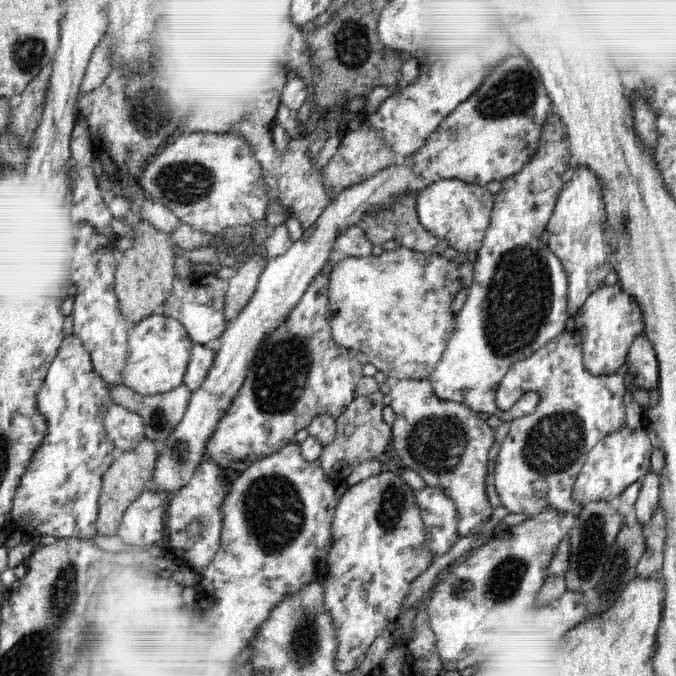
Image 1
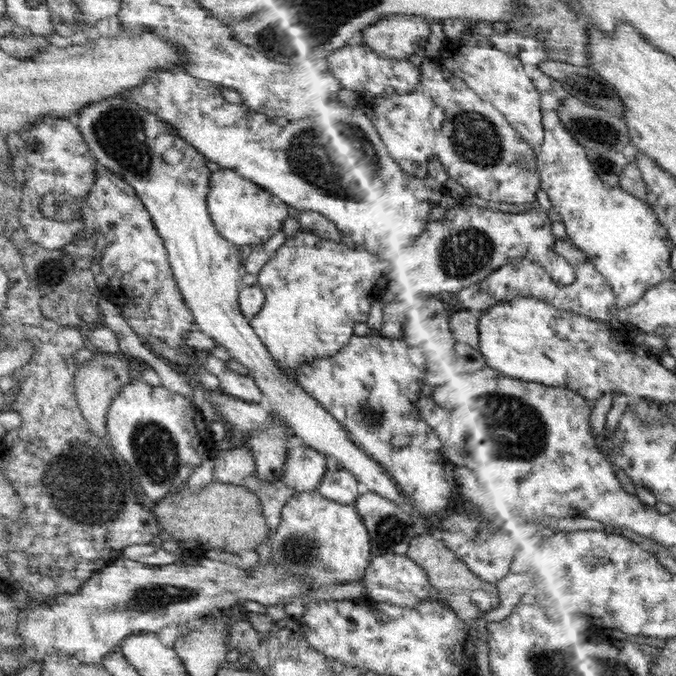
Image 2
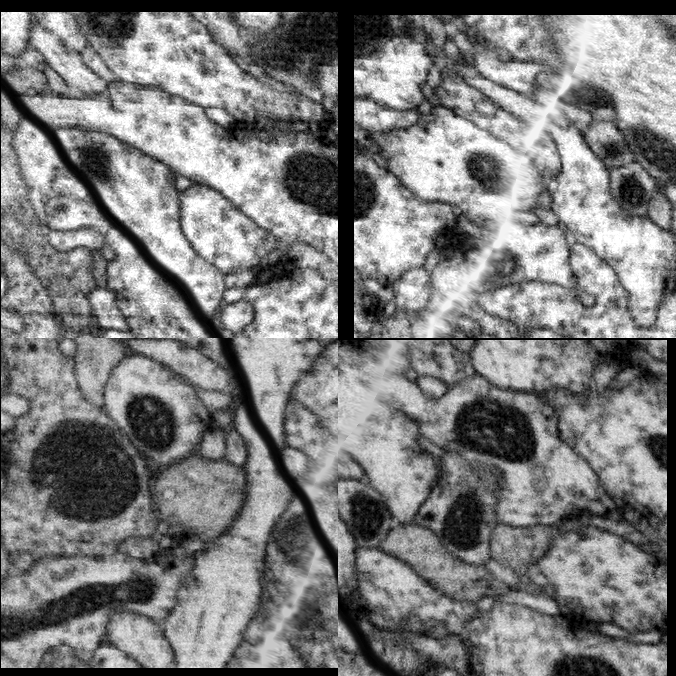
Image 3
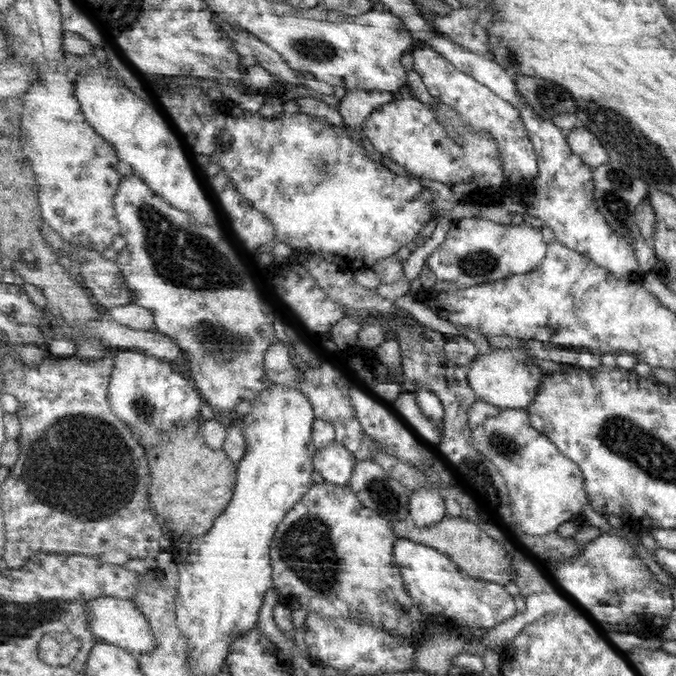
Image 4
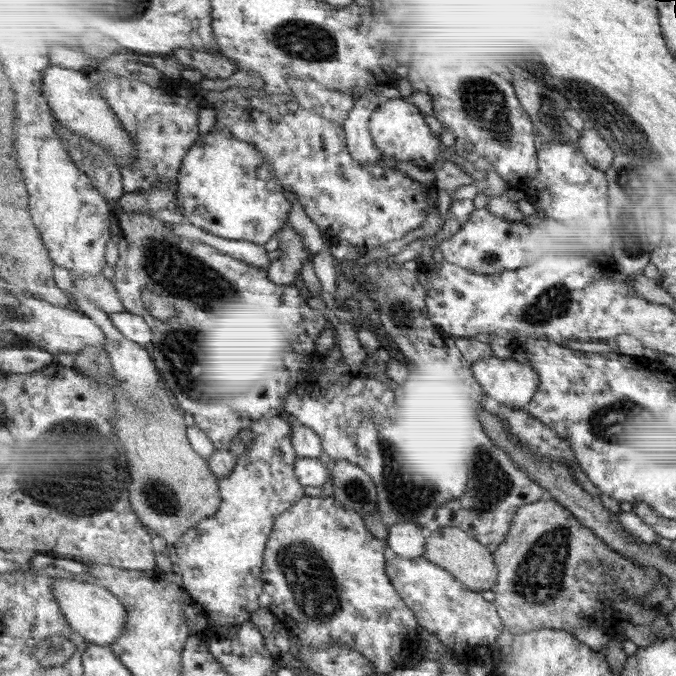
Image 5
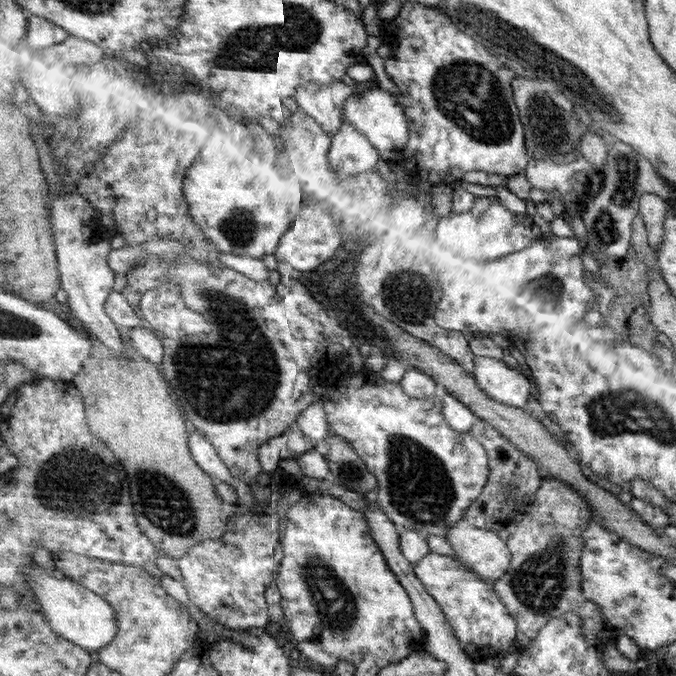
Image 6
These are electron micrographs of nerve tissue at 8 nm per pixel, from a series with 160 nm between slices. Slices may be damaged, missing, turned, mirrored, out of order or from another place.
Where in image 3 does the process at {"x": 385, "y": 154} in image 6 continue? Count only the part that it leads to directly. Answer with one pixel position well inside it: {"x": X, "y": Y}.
{"x": 446, "y": 159}

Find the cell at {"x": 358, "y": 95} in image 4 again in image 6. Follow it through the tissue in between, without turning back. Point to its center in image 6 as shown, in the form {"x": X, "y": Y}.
{"x": 350, "y": 153}

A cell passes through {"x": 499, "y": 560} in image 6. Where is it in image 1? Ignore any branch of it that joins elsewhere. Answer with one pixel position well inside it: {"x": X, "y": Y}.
{"x": 130, "y": 474}

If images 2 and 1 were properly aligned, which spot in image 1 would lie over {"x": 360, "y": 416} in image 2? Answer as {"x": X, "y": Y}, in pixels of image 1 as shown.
{"x": 271, "y": 368}

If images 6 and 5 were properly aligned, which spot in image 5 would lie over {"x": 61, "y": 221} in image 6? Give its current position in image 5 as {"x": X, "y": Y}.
{"x": 53, "y": 206}

